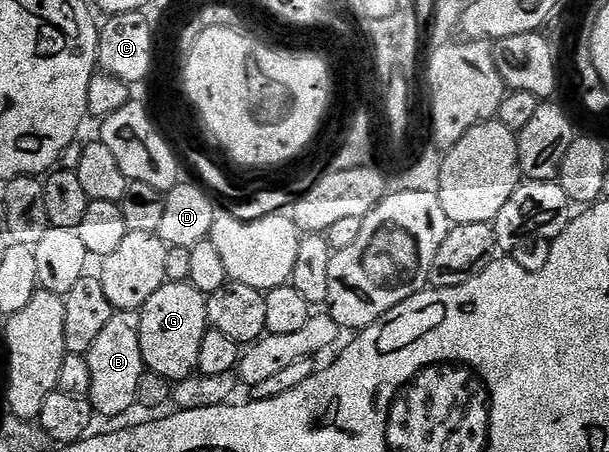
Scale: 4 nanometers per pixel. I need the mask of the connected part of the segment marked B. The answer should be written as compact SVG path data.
M118 310L109 318L105 330L97 342L87 352L89 375L93 386L89 386L91 407L102 416L123 416L137 404L137 386L141 386L144 374L141 358L141 318L138 312L120 312Z

